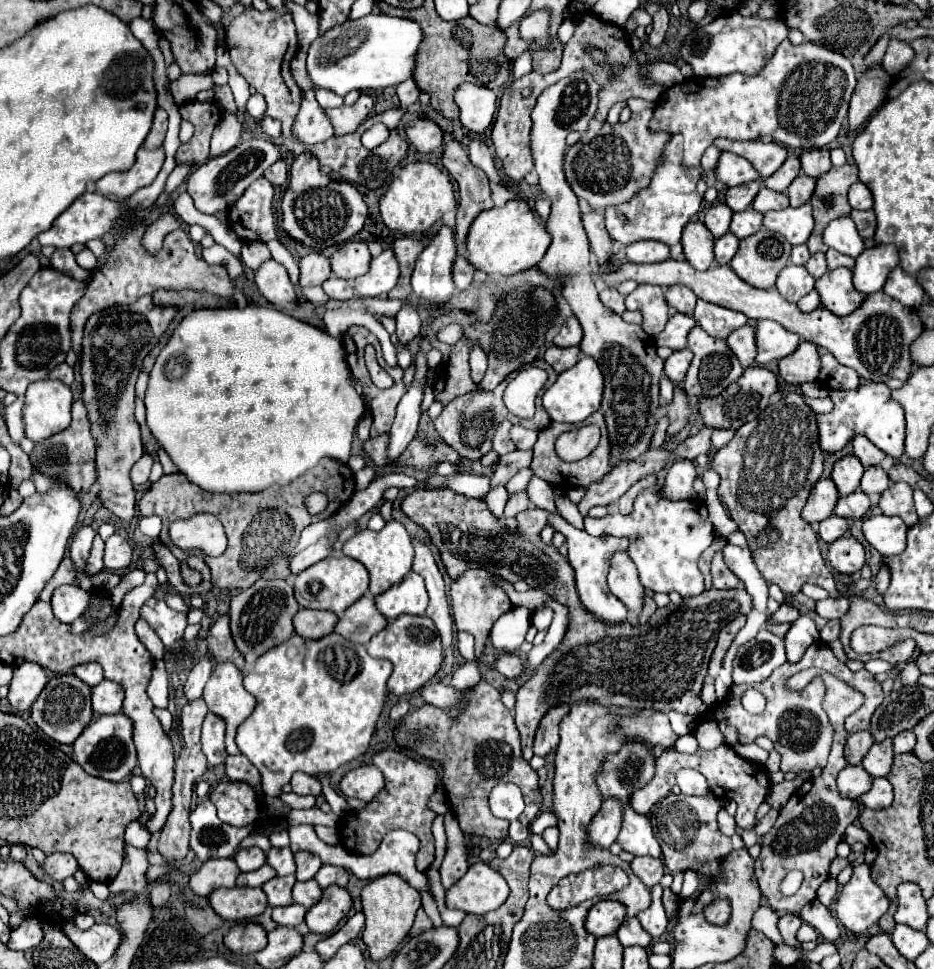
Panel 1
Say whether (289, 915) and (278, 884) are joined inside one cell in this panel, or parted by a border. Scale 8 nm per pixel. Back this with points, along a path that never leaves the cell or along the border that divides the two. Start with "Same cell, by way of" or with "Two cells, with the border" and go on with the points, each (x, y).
Two cells, with the border (273, 908), (291, 905), (293, 902)

